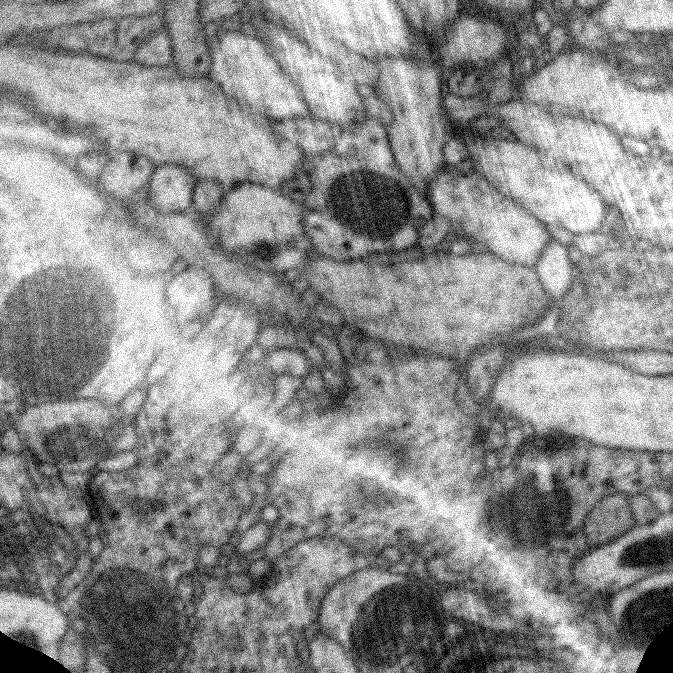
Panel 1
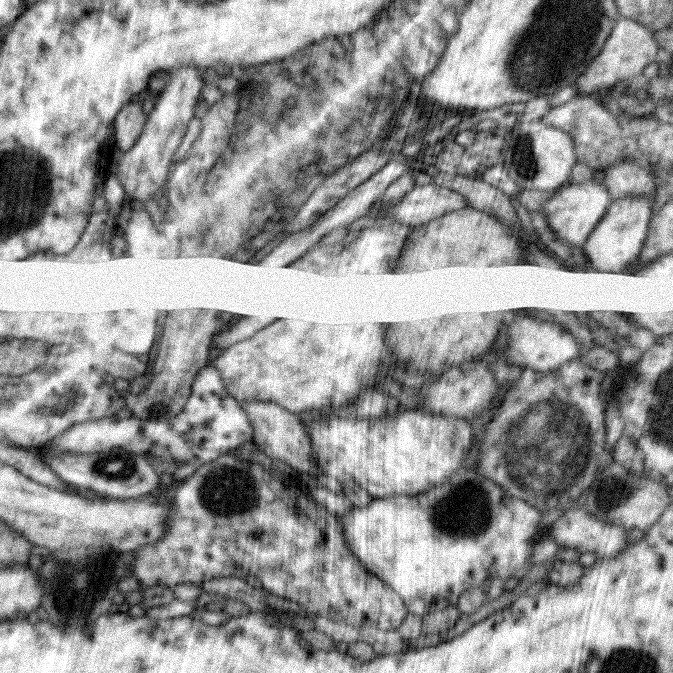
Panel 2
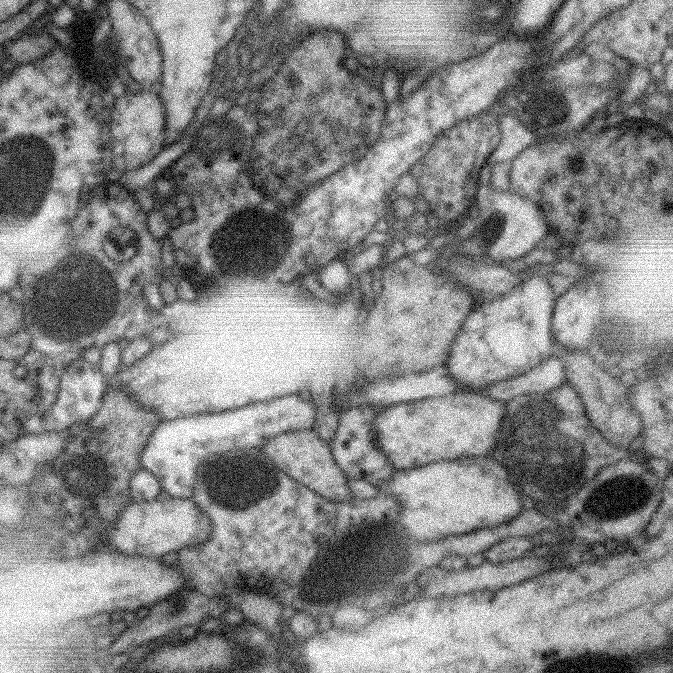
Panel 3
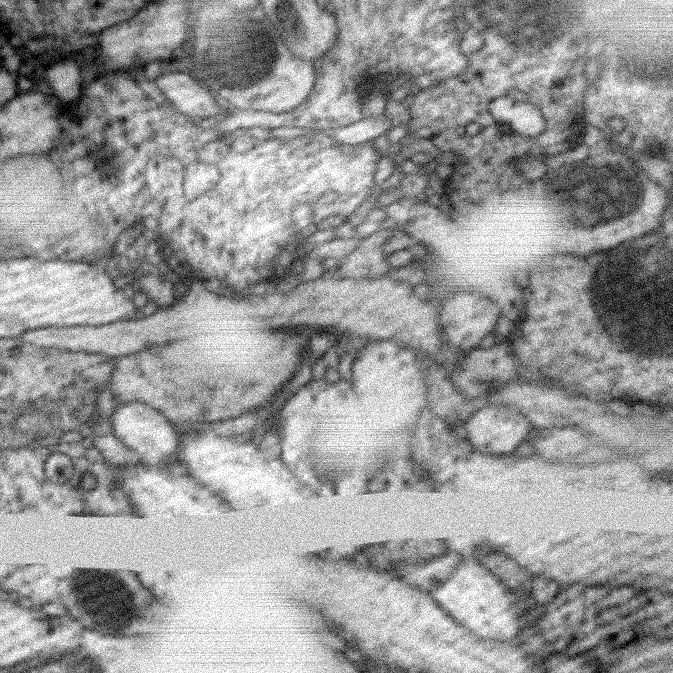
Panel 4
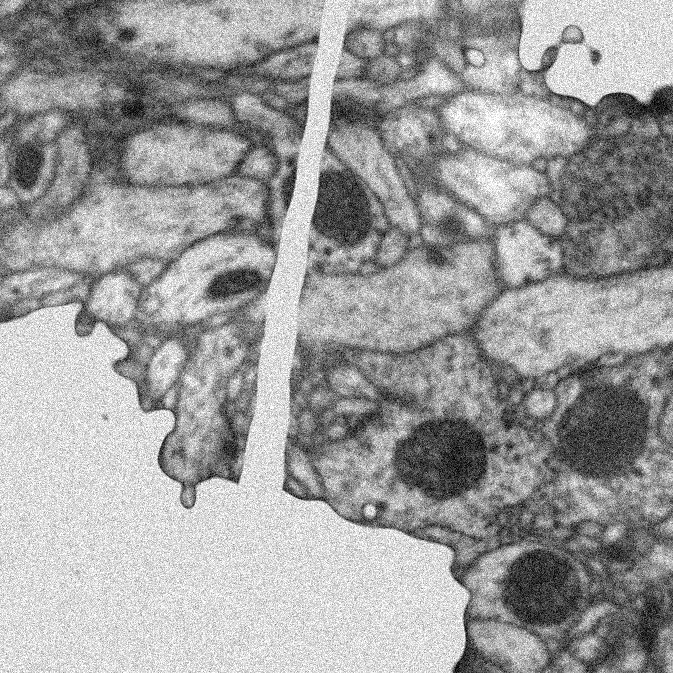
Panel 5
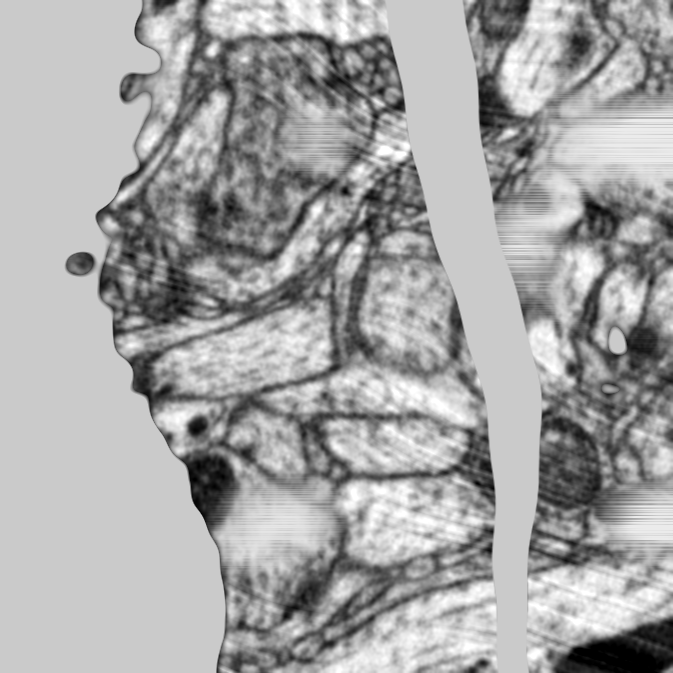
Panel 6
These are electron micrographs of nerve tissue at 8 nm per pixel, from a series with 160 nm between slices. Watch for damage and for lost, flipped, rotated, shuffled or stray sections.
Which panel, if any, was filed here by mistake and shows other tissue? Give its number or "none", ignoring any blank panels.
none

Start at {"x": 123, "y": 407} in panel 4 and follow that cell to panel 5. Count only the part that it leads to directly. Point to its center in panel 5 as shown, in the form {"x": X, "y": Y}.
{"x": 547, "y": 216}

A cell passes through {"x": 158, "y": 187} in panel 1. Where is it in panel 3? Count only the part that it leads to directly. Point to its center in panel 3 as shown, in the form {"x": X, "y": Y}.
{"x": 575, "y": 314}

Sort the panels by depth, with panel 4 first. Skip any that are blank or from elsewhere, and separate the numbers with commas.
4, 1, 5, 3, 6, 2

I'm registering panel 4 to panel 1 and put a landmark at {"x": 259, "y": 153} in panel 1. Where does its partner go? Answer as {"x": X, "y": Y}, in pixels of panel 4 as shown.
{"x": 420, "y": 468}

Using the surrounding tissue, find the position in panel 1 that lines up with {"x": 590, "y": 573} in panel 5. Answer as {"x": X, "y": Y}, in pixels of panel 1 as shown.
{"x": 435, "y": 626}

